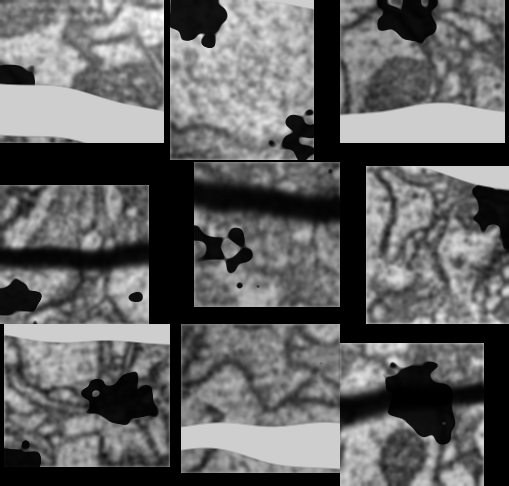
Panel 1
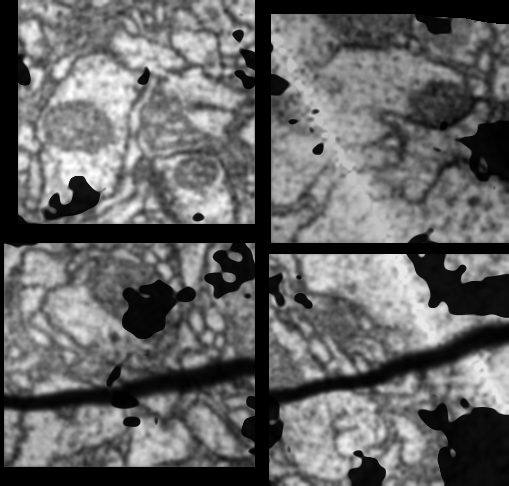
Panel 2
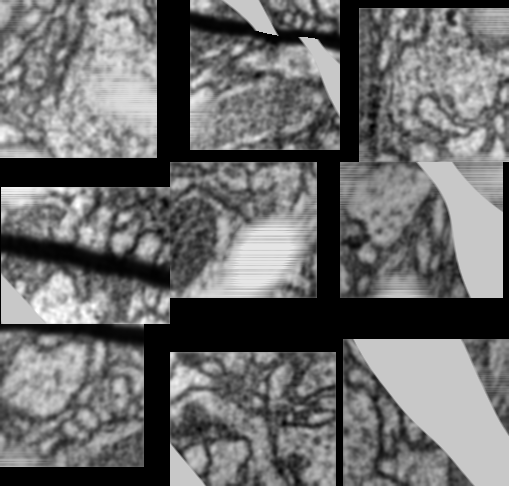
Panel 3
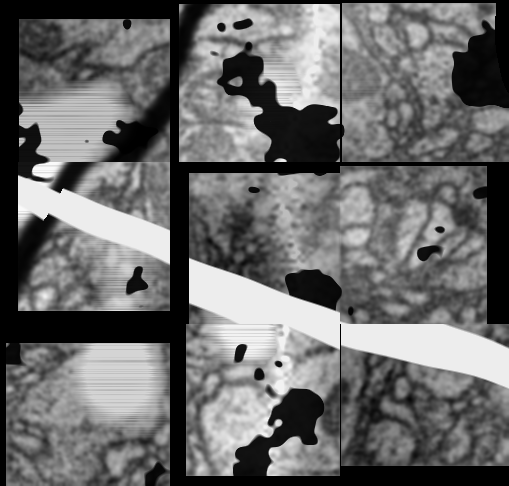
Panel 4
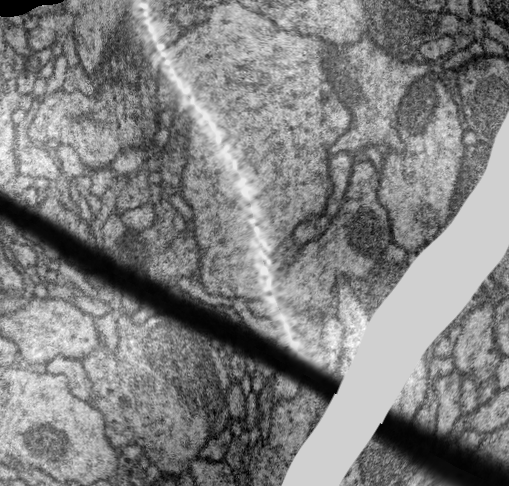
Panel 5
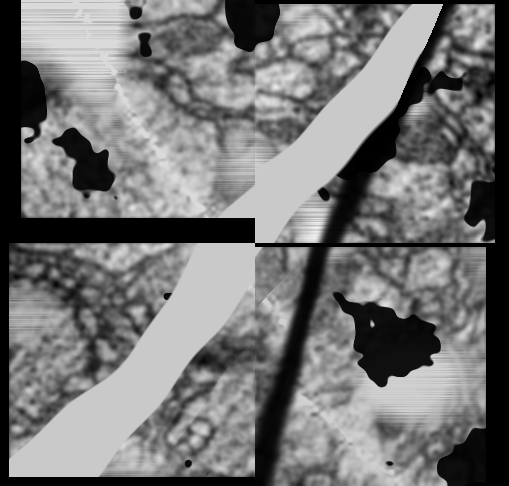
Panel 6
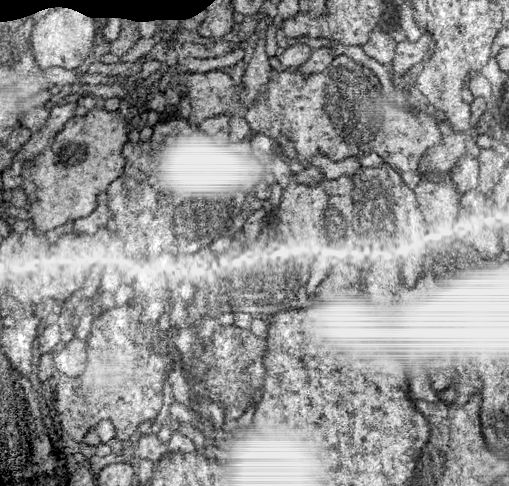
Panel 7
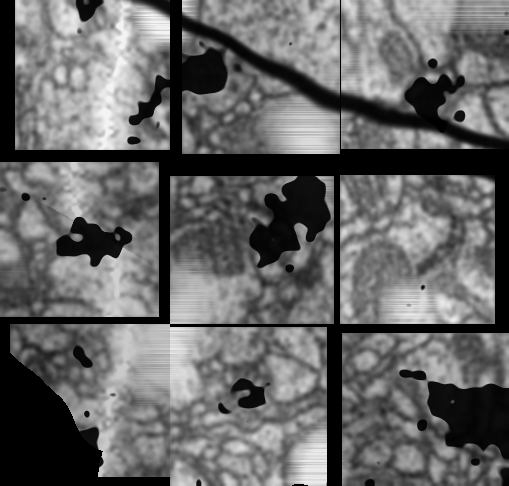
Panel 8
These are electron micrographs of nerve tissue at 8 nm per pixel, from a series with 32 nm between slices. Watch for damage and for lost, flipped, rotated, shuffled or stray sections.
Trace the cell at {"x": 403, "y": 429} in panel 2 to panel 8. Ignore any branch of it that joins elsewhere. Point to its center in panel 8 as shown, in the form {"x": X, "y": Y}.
{"x": 65, "y": 19}

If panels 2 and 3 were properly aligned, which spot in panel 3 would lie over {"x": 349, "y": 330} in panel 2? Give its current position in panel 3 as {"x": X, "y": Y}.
{"x": 51, "y": 52}

